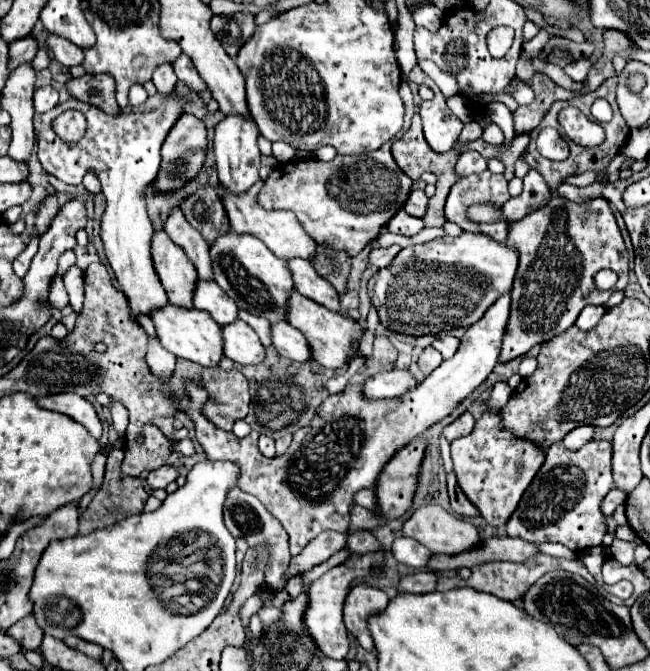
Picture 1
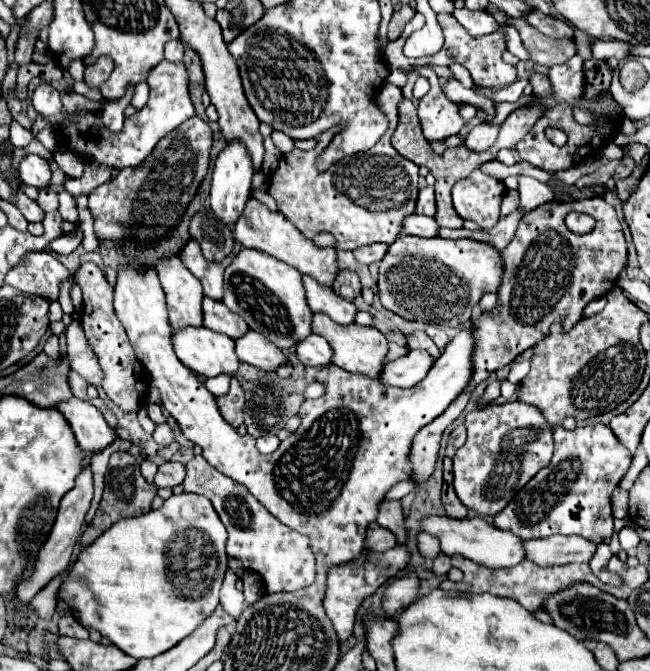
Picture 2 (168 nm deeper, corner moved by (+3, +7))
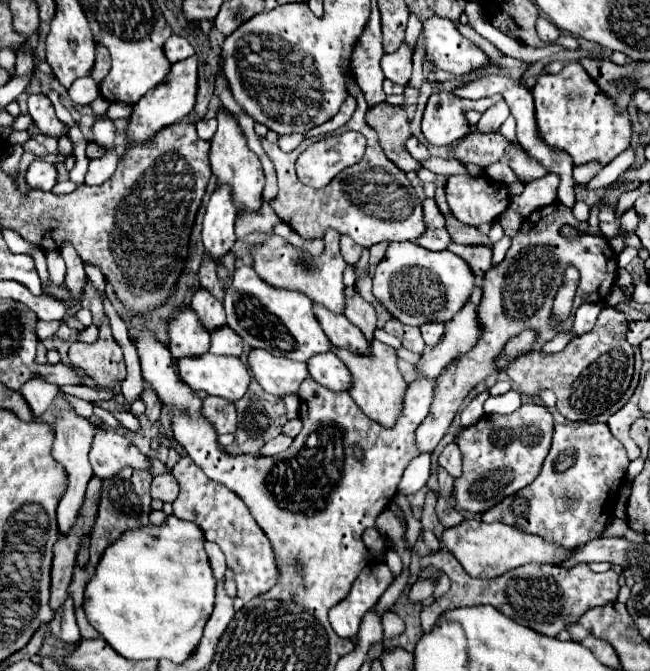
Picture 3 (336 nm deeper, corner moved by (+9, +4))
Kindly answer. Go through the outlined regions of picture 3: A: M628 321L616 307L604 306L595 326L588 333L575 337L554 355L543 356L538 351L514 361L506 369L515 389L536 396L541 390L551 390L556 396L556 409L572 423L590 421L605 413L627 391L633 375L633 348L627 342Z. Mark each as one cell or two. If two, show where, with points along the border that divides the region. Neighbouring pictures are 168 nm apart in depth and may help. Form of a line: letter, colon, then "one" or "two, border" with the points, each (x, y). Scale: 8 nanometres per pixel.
A: one

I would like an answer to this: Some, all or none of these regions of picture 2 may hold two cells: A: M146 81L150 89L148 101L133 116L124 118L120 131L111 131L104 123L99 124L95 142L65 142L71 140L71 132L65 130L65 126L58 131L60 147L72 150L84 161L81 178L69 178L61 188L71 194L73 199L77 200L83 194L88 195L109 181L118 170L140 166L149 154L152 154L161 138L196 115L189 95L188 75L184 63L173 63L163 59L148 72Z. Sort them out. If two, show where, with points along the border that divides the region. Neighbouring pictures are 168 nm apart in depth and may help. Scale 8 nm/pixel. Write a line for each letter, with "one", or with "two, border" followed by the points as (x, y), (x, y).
A: two, border (84, 163), (89, 162), (103, 165), (114, 172)

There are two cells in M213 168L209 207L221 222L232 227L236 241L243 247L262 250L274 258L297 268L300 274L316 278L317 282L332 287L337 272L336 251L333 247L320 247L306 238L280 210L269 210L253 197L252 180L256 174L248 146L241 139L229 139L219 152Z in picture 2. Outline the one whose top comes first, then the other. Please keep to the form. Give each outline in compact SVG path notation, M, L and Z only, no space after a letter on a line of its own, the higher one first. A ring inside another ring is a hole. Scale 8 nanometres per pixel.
M229 139L219 152L213 168L209 207L221 222L233 227L245 207L247 199L253 194L252 180L256 174L248 146L241 139Z
M251 195L232 229L235 240L239 241L241 246L271 254L274 258L297 268L300 274L316 278L317 282L332 287L336 274L340 270L336 251L333 247L317 246L313 239L306 238L298 226L295 226L280 210L269 210L263 202L259 202Z

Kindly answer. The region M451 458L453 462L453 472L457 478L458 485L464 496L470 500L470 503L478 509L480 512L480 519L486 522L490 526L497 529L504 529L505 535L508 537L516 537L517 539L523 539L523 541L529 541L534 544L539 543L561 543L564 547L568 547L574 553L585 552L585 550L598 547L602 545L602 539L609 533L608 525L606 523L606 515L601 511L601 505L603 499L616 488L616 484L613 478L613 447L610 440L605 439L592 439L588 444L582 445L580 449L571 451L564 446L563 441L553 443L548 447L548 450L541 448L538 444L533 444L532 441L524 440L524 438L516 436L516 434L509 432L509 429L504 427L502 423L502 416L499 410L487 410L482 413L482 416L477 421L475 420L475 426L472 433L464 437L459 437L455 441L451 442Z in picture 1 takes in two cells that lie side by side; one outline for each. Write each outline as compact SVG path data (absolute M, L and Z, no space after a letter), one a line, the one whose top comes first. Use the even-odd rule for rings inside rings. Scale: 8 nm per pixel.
M487 410L477 421L472 433L451 442L453 472L464 496L480 512L480 519L502 529L518 506L526 488L546 458L545 449L516 436L504 427L499 410Z
M592 439L580 449L571 451L559 441L545 453L544 463L503 528L505 535L534 544L561 543L577 554L601 546L602 539L609 533L606 515L601 511L602 501L616 488L612 443Z

